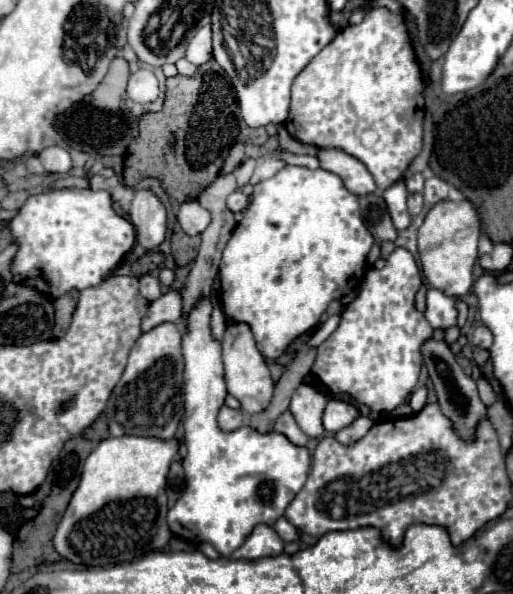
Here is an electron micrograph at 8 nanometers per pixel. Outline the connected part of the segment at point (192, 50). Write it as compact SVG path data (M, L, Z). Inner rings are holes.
M211 25L201 27L197 35L191 39L187 47L187 59L195 65L203 65L213 57L213 47L211 47Z

